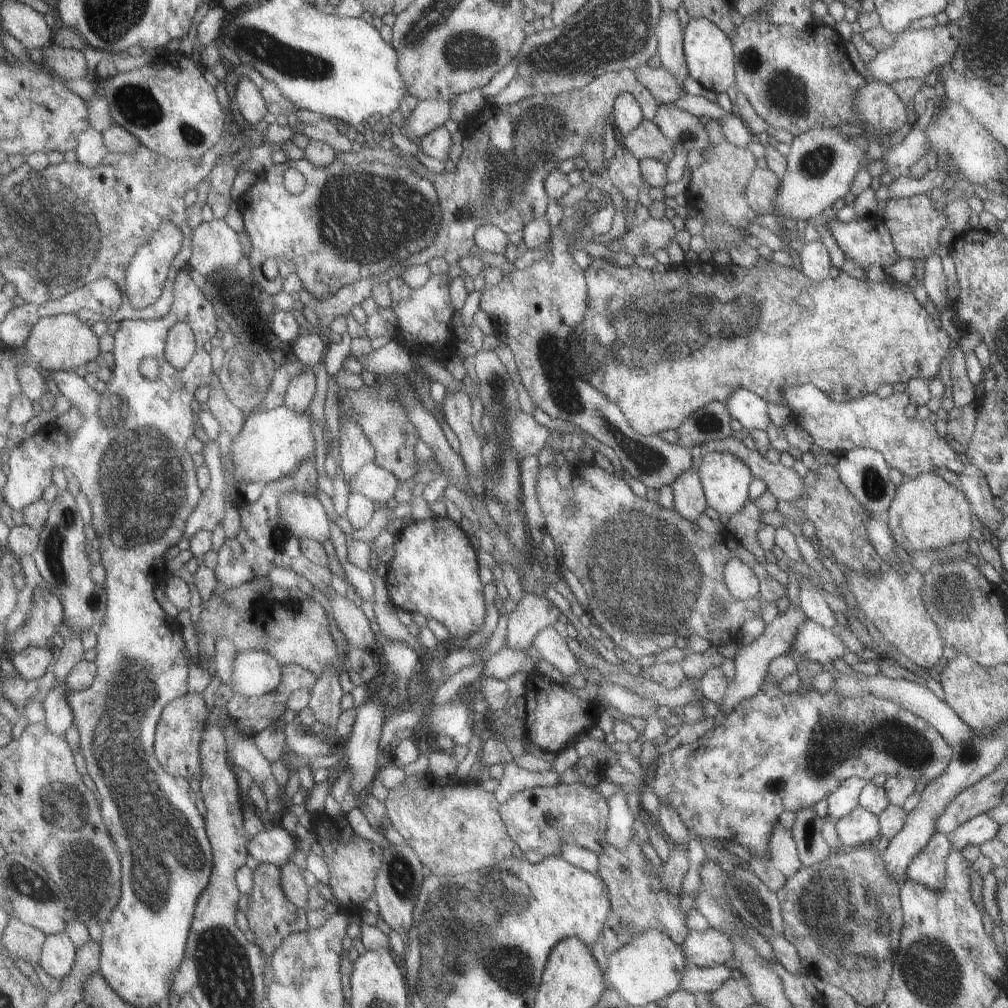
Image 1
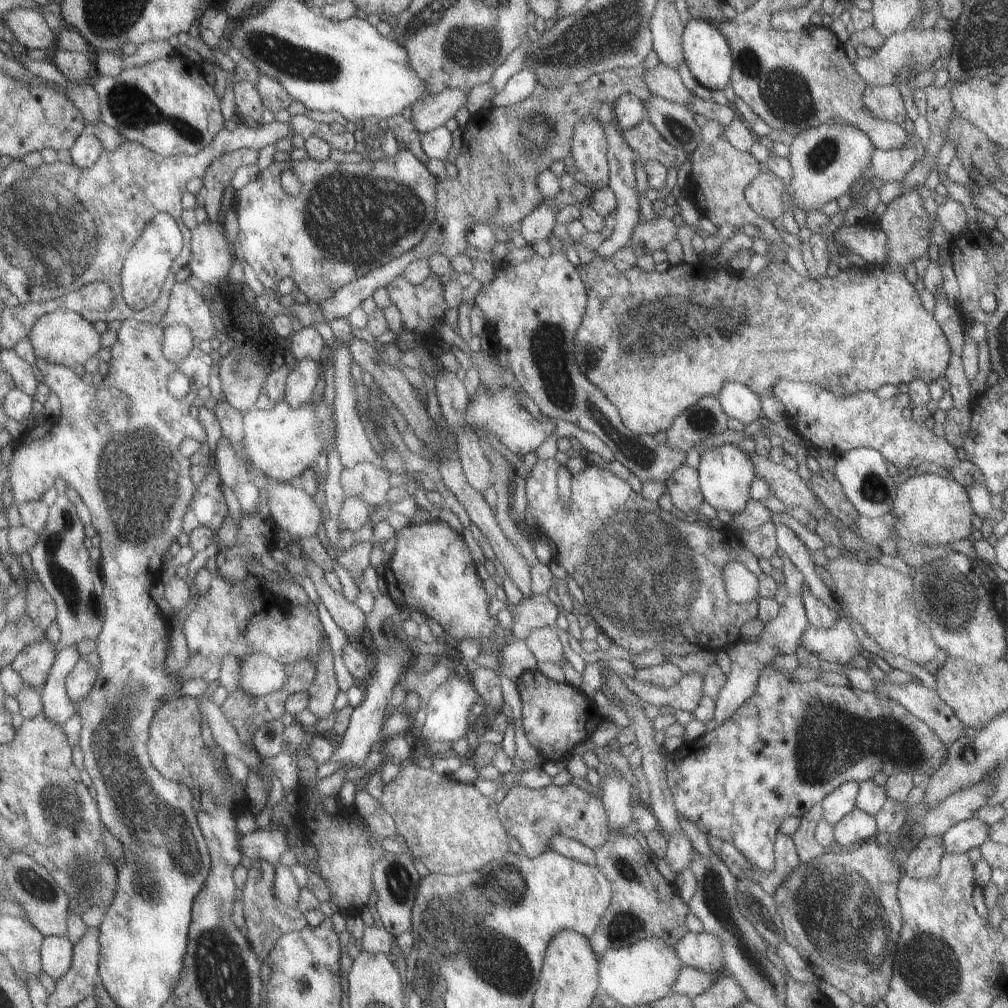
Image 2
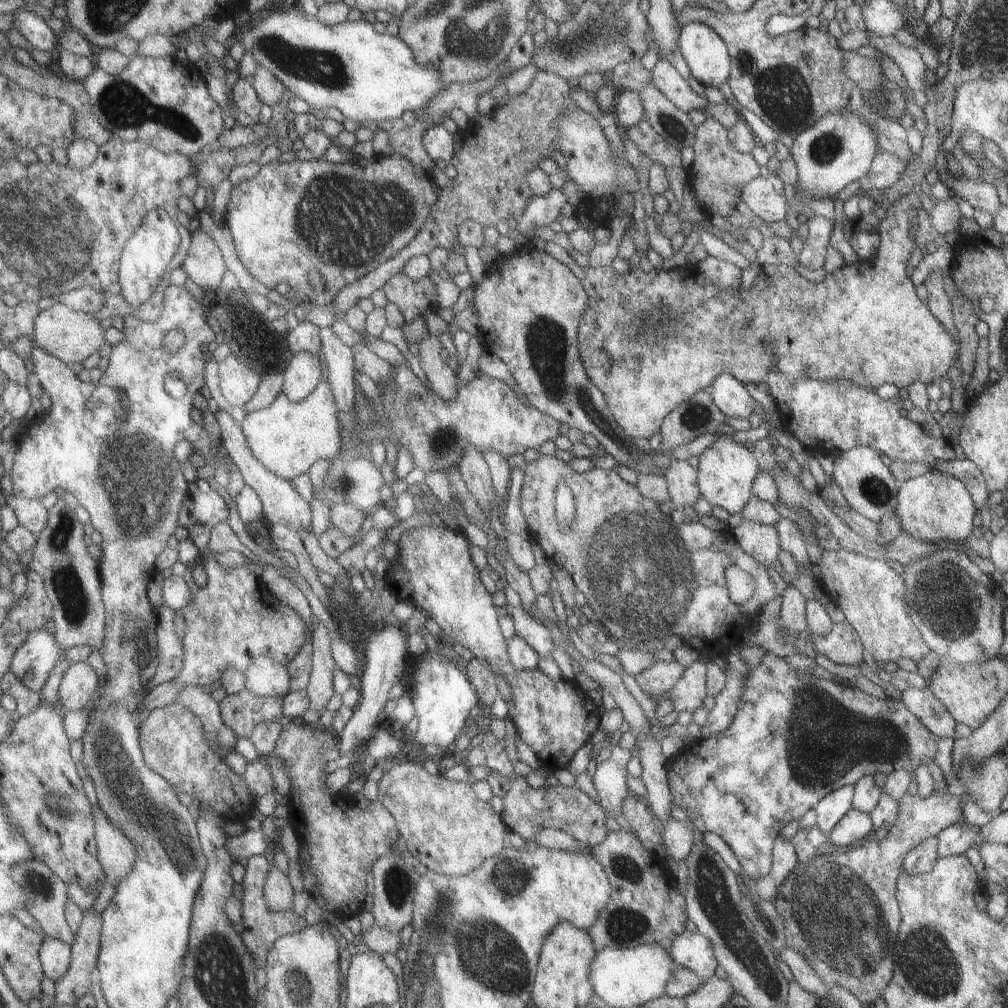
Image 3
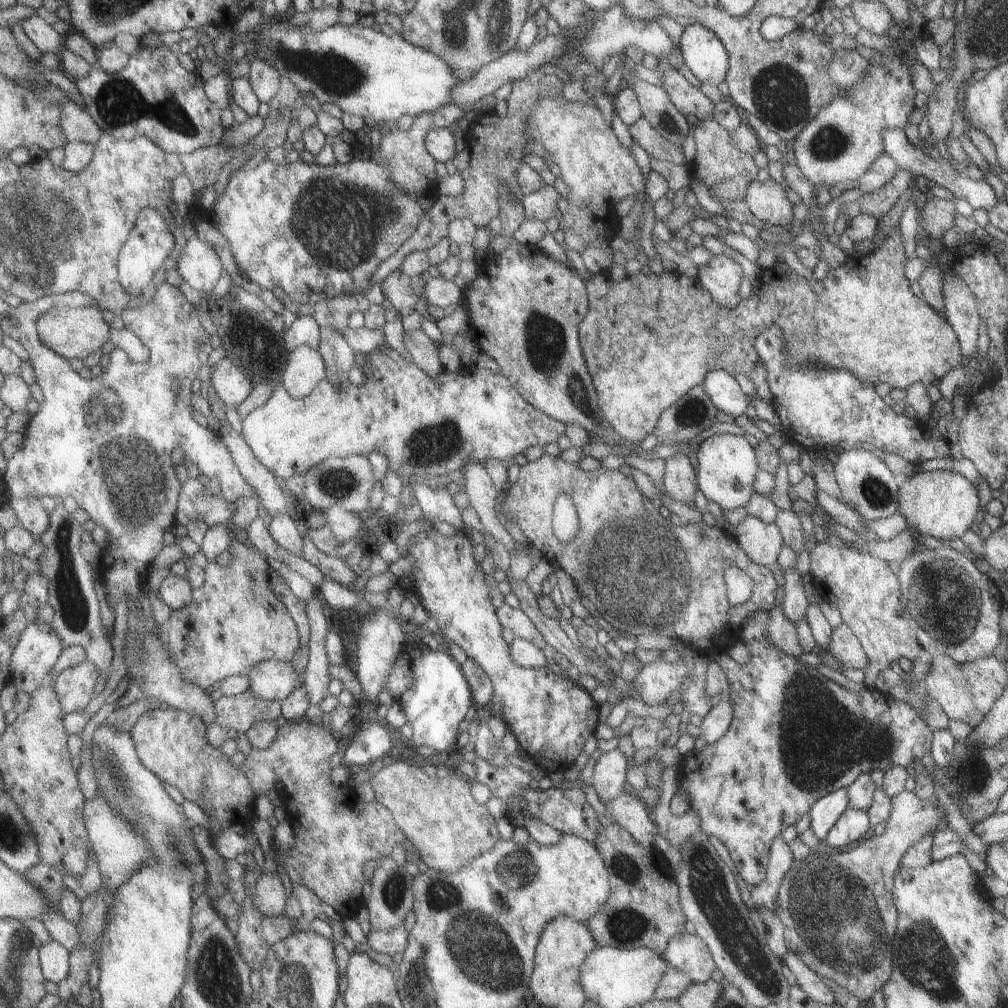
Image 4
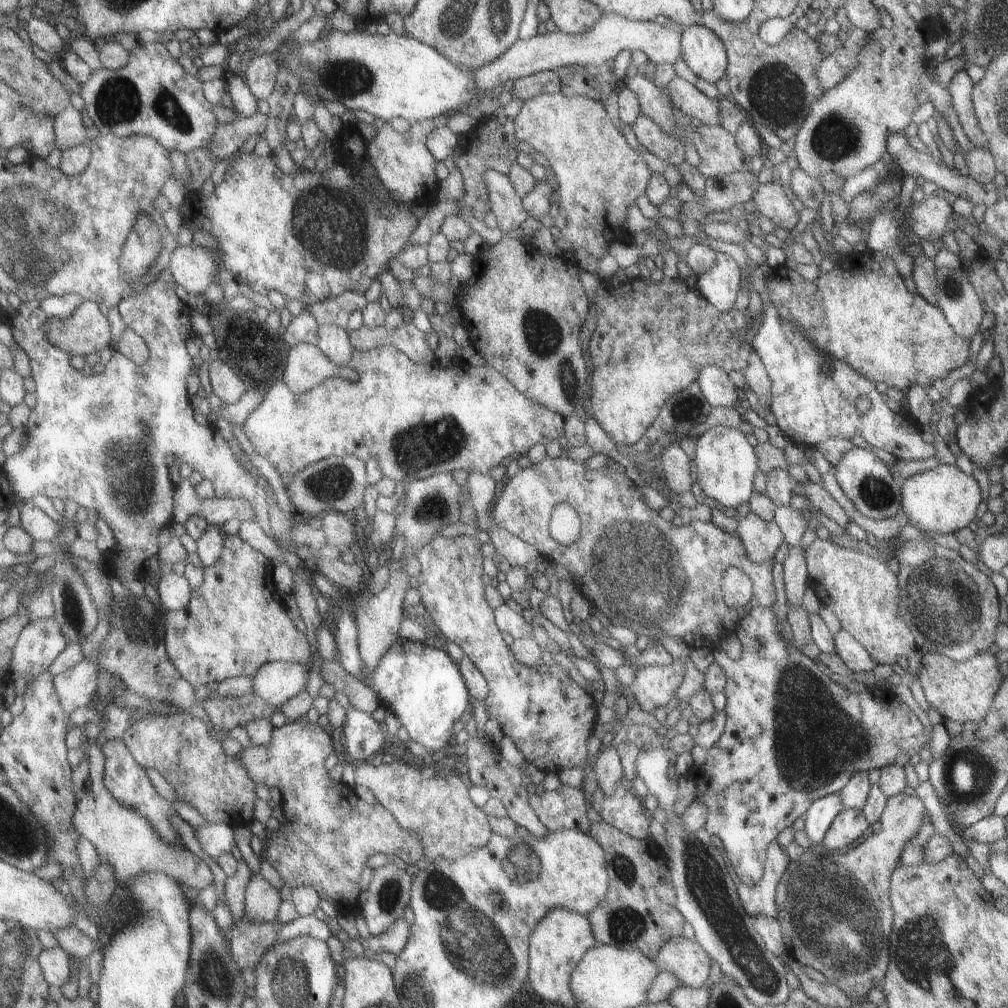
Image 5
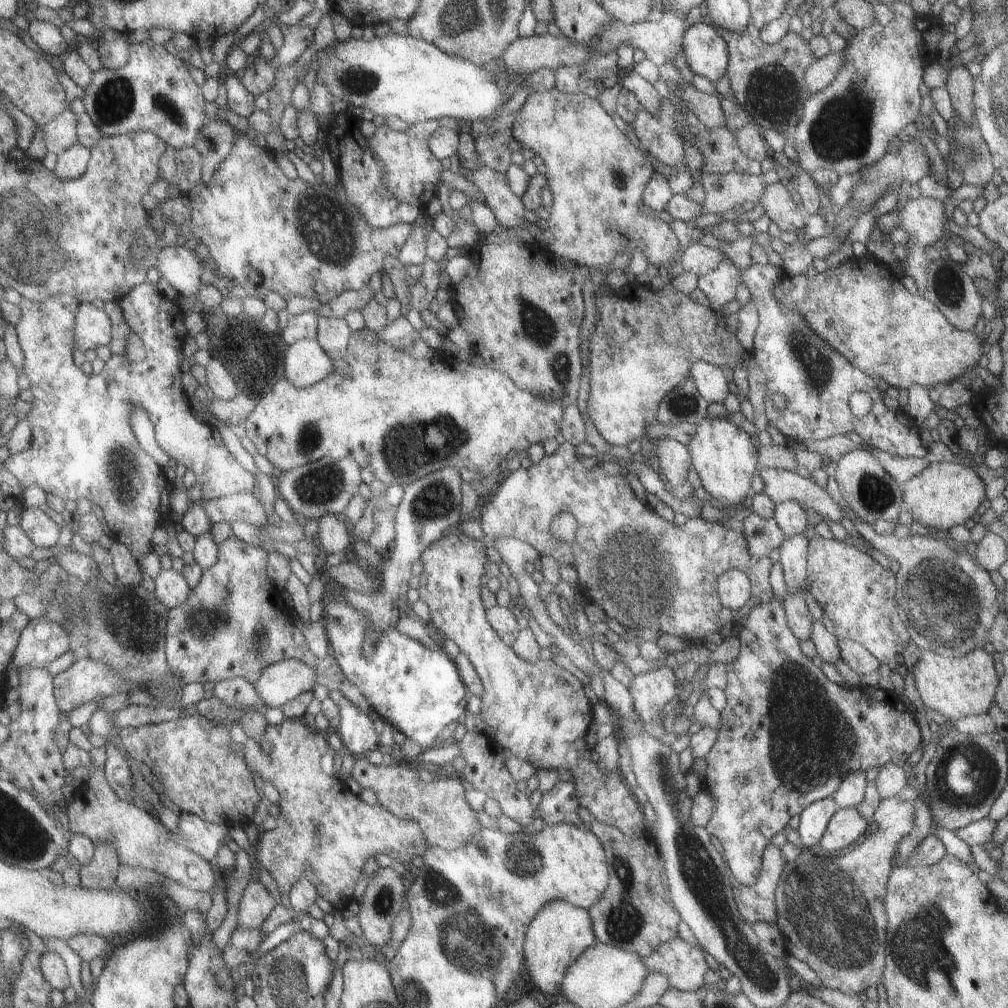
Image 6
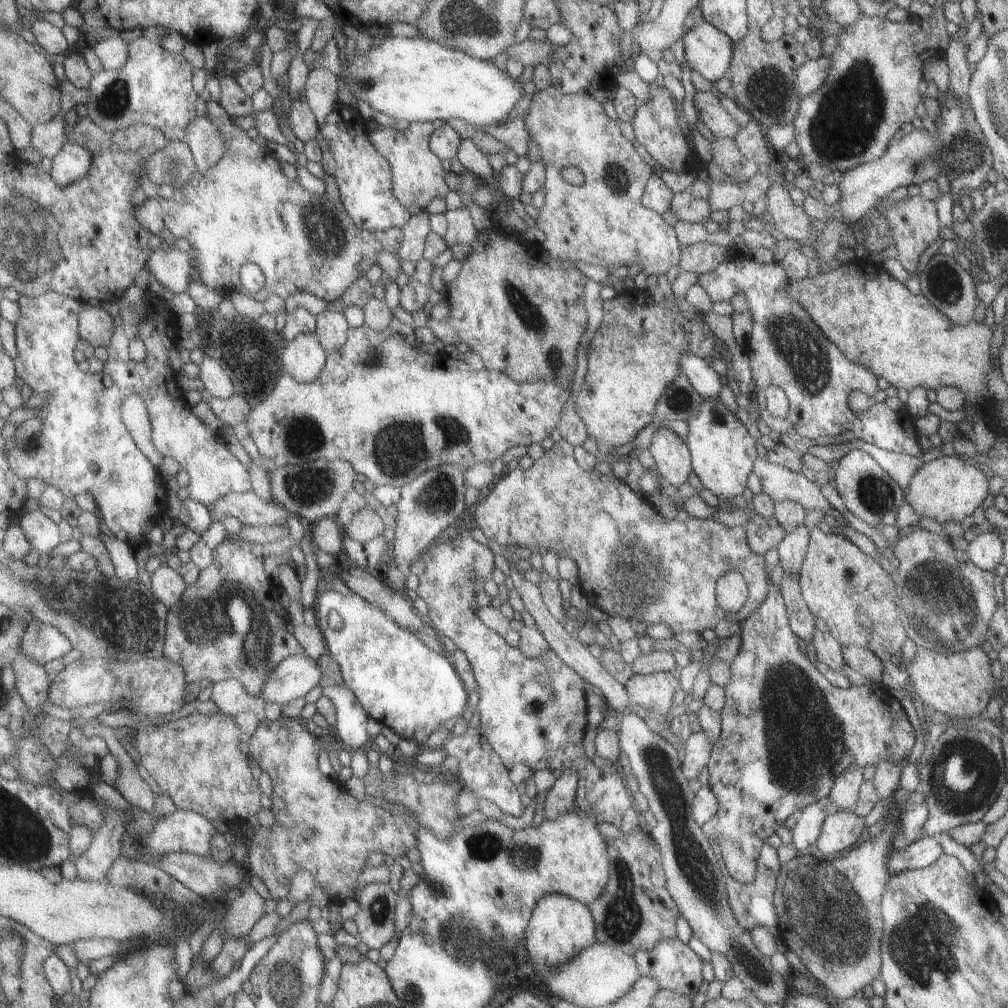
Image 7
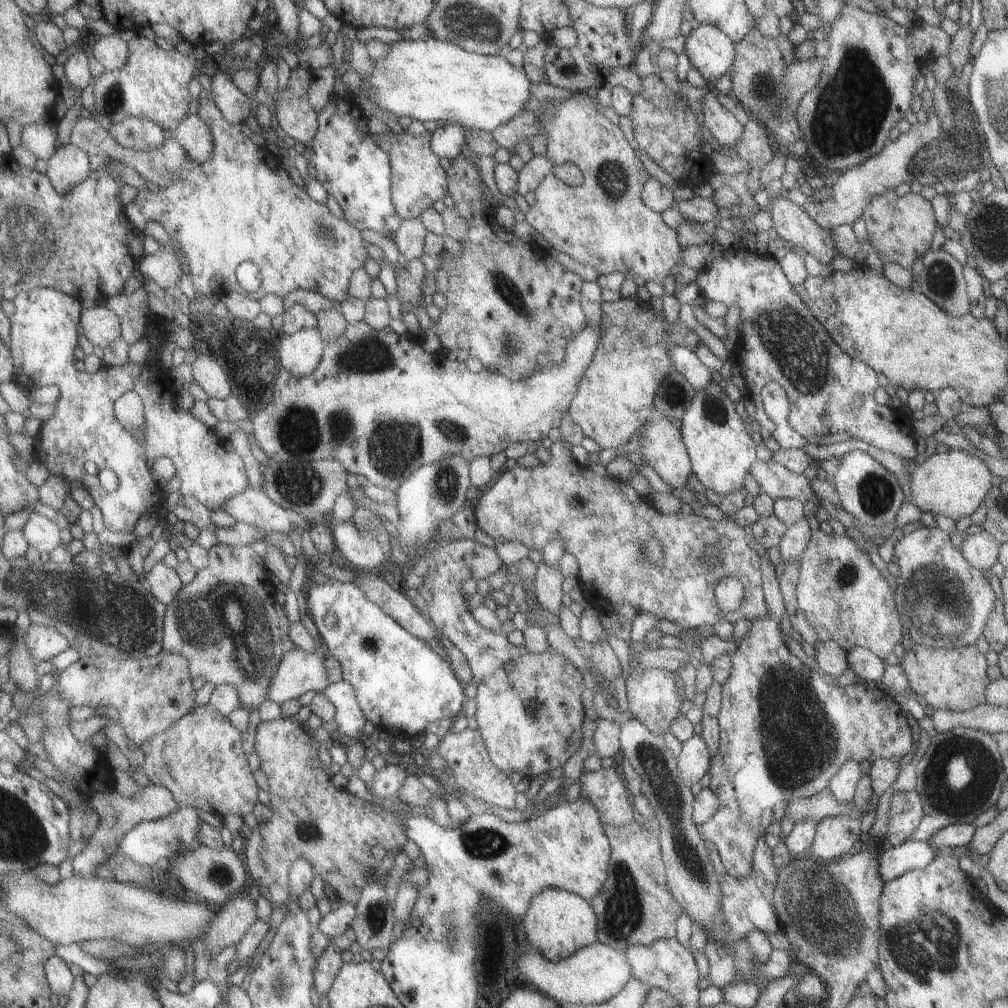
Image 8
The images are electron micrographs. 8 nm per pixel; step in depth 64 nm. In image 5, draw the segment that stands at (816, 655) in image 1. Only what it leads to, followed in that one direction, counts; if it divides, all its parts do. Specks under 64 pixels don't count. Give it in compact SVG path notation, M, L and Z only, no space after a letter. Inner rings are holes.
M838 630L833 634L835 652L852 671L870 672L876 666L868 651L847 631Z

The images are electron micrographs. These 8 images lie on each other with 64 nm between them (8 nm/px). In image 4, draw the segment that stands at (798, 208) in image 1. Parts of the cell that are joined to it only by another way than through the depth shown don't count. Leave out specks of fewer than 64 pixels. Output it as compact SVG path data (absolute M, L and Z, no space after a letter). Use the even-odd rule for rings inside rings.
M880 52L880 54L884 55L884 64L879 64L878 59L874 63L869 62L869 69L865 72L865 74L863 75L863 78L858 83L854 83L853 85L850 85L849 87L844 87L843 90L841 91L841 94L834 97L833 101L831 103L828 103L826 106L821 107L821 109L819 111L817 111L817 115L810 122L808 122L808 124L800 131L800 134L798 134L798 136L796 136L796 138L794 139L795 163L799 166L799 169L802 171L804 178L806 178L806 180L809 180L812 184L816 184L816 186L826 186L829 190L831 190L830 188L834 187L835 185L839 185L839 184L842 185L843 182L848 181L848 180L850 180L850 182L852 182L852 180L856 182L857 178L859 176L862 176L864 174L864 172L866 172L868 170L868 168L870 168L870 165L876 160L876 158L878 158L882 153L884 153L883 152L883 130L896 128L896 127L904 127L908 123L908 121L907 121L908 116L910 116L910 114L912 114L912 112L915 110L915 108L919 104L918 94L912 87L912 83L911 83L911 80L912 80L912 76L910 76L911 71L910 71L910 69L908 70L907 65L902 64L902 62L900 62L900 60L887 56L887 55L883 54L882 52Z

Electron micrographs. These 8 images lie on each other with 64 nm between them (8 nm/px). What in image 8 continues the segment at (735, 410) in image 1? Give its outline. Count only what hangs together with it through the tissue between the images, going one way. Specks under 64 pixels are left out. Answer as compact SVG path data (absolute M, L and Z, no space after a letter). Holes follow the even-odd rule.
M670 346L668 356L673 370L680 372L695 390L702 390L712 382L712 370L707 368L690 348Z

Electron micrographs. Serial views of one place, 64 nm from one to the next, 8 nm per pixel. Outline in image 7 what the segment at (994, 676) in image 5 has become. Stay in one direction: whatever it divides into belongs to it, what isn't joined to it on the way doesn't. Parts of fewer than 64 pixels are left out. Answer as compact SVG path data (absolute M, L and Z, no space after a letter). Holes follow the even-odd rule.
M917 647L914 659L903 662L903 667L918 699L931 713L939 711L946 716L968 718L985 714L992 700L998 682L992 676L991 663L986 652L980 647L957 652L939 652Z

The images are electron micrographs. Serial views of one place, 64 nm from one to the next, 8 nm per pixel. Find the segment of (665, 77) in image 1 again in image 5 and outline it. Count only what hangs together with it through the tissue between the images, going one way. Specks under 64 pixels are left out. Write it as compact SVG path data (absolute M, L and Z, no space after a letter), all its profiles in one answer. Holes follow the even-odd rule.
M676 75L667 85L671 102L687 118L696 118L702 124L719 123L719 99L708 98L692 83Z

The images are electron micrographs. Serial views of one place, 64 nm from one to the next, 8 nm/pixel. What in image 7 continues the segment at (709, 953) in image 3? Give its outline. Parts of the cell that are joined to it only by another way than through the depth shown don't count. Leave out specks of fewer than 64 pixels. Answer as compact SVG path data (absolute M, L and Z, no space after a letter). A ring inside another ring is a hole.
M679 939L656 942L656 945L650 950L636 950L632 958L642 978L652 978L661 989L670 990L690 1000L701 1000L699 991L703 983L702 959Z

